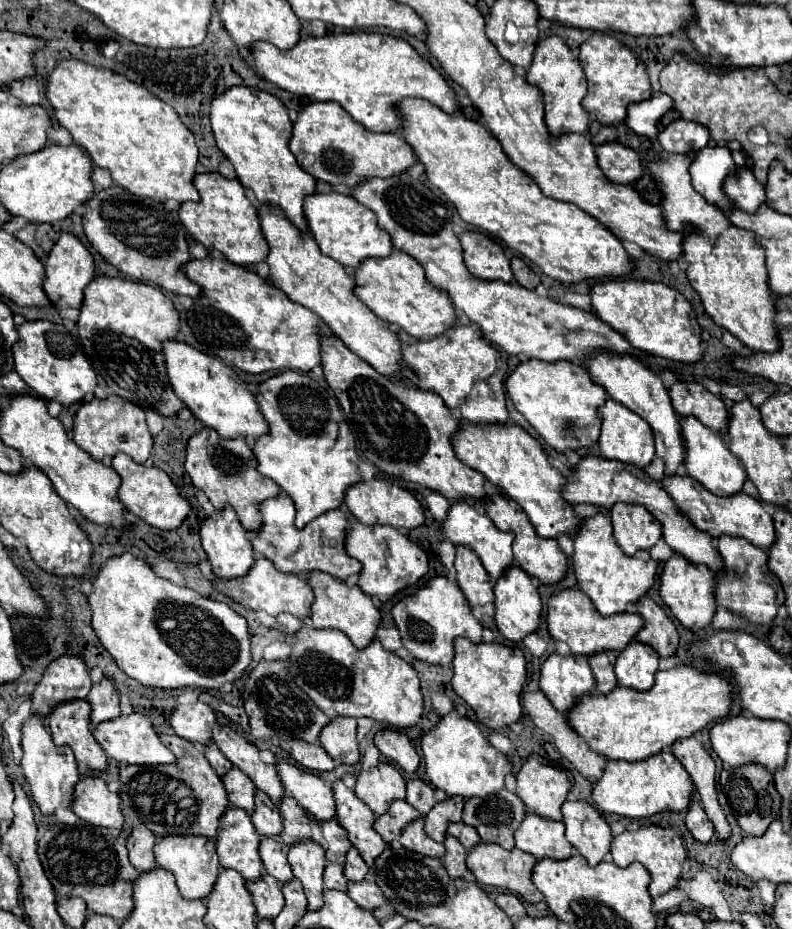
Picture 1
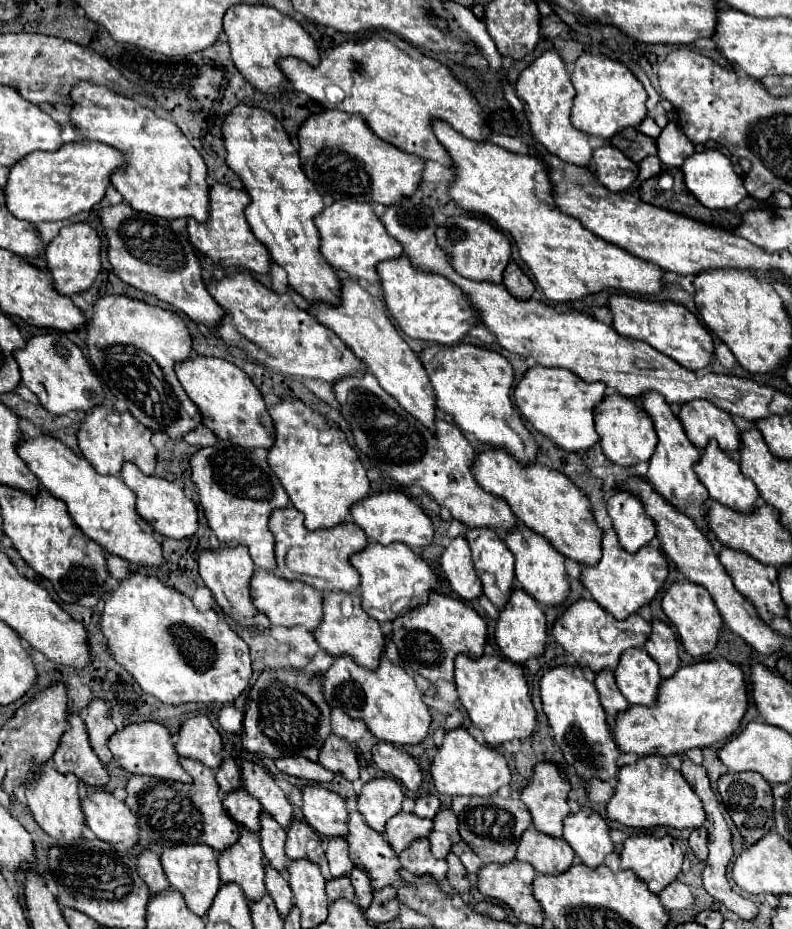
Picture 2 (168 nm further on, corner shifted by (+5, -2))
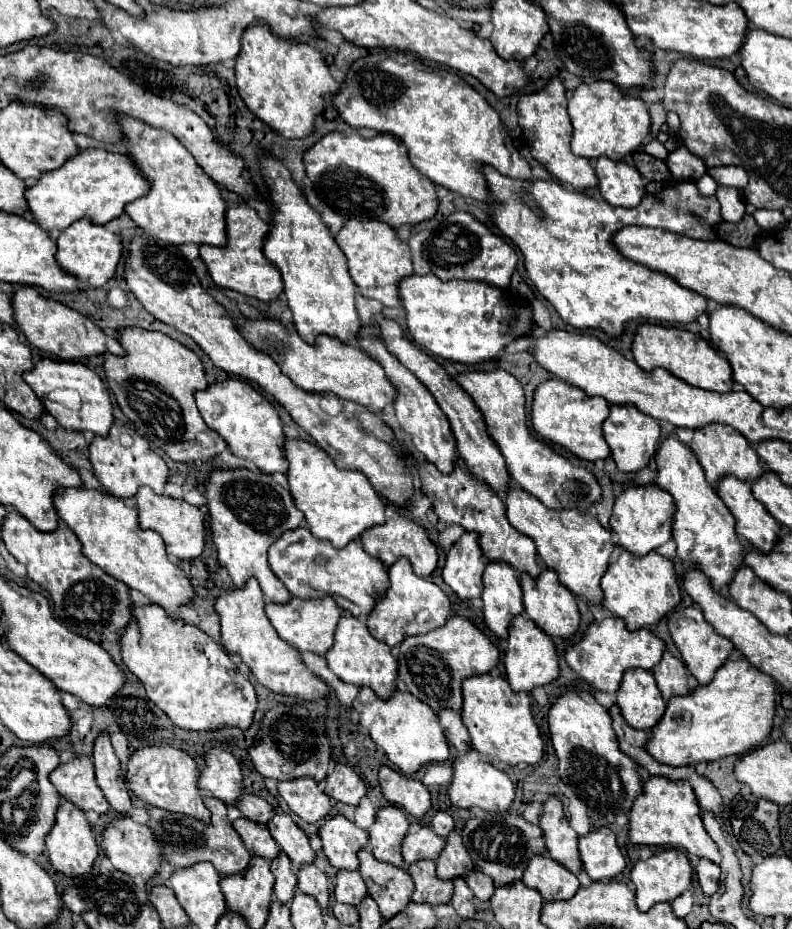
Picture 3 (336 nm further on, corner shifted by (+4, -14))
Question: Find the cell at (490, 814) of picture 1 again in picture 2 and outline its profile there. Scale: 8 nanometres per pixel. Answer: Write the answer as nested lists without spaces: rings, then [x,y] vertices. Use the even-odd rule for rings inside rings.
[[[497,794],[487,796],[487,798],[473,796],[469,806],[459,816],[459,834],[473,848],[473,852],[481,858],[483,864],[489,864],[489,862],[505,864],[515,858],[517,842],[521,834],[529,828],[529,824],[531,824],[529,810],[521,800],[501,798]]]

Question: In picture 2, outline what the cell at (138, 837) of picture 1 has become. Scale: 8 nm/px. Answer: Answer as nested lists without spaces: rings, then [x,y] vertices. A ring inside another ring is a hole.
[[[143,848],[141,854],[137,856],[137,874],[145,880],[145,884],[149,886],[149,890],[153,894],[169,888],[169,882],[163,874],[163,866],[159,862],[159,856],[155,852],[151,852],[149,848]]]

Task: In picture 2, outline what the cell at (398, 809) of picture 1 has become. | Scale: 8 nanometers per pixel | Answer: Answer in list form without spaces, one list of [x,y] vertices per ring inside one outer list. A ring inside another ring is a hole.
[[[399,812],[393,818],[389,818],[385,826],[385,838],[389,840],[389,846],[399,854],[405,850],[413,840],[429,836],[433,828],[433,822],[427,818],[419,818],[415,814]]]

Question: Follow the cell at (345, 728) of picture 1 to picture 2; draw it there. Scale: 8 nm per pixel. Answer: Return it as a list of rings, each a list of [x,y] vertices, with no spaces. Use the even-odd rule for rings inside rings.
[[[329,734],[325,740],[321,752],[319,752],[319,764],[325,766],[327,770],[345,776],[347,780],[357,780],[359,778],[359,762],[357,762],[357,752],[355,748],[341,736]]]

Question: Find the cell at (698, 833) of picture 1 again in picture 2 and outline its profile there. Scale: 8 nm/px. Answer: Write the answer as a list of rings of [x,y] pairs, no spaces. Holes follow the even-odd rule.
[[[705,826],[693,828],[687,842],[689,842],[691,850],[697,854],[699,860],[705,860],[707,858],[707,830],[705,830]]]

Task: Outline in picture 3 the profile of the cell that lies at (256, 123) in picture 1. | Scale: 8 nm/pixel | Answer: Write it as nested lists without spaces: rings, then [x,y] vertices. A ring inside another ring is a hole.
[[[268,156],[262,162],[262,172],[266,184],[270,186],[268,206],[272,216],[272,228],[264,242],[264,254],[270,262],[278,266],[284,278],[284,294],[300,338],[312,344],[320,334],[326,334],[344,344],[356,342],[362,328],[354,306],[356,284],[348,274],[342,250],[322,222],[320,212],[306,202],[282,162]]]

